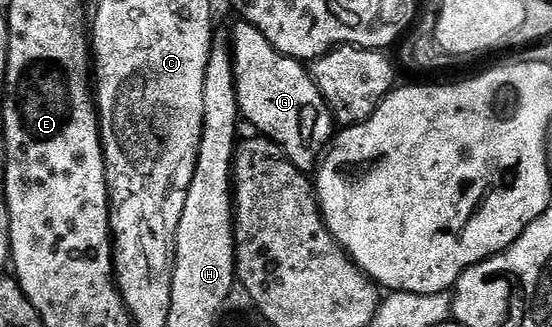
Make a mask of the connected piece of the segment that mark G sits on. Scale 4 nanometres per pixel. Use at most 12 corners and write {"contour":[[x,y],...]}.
{"contour":[[252,24],[234,26],[238,113],[315,169],[322,94]]}

